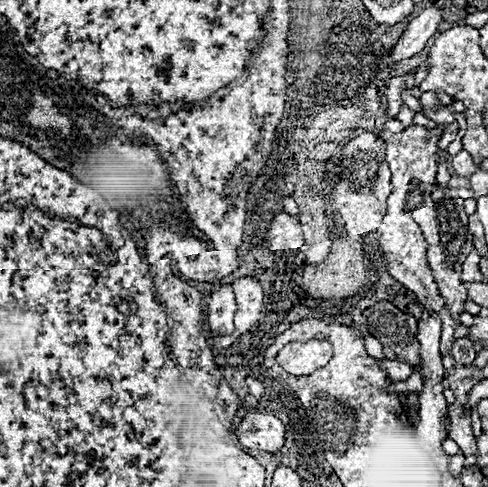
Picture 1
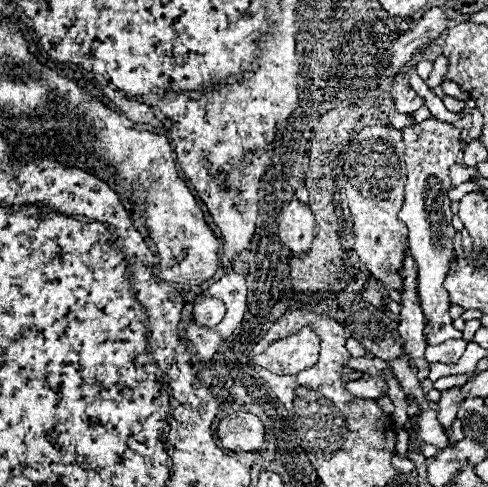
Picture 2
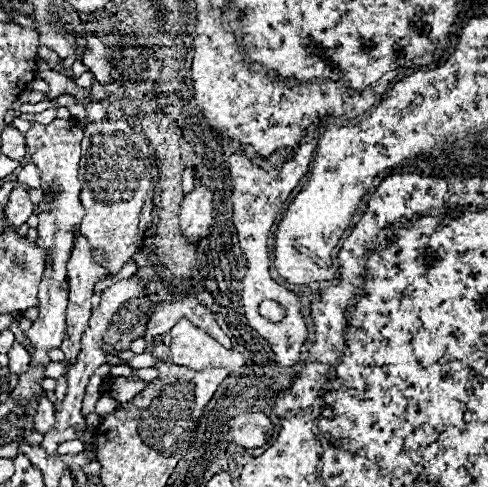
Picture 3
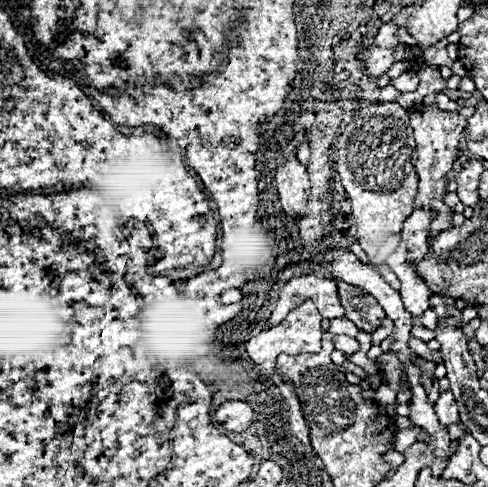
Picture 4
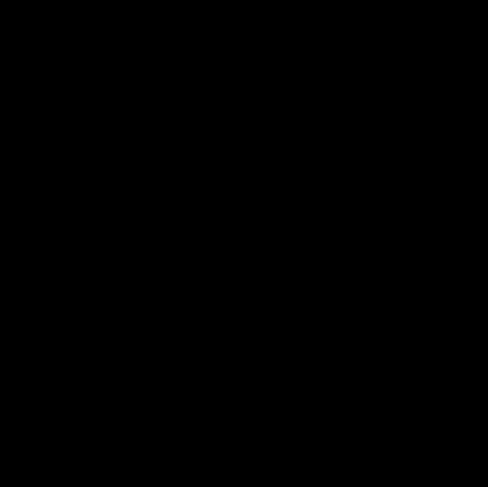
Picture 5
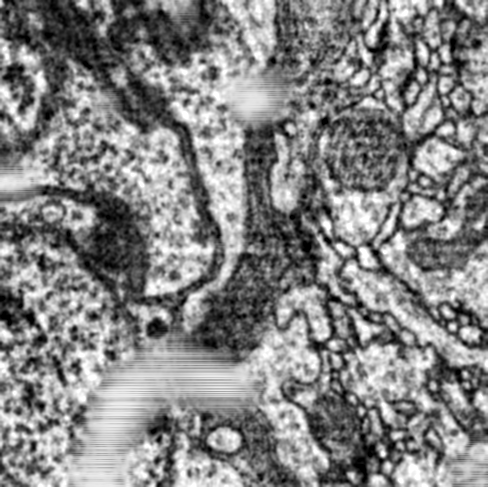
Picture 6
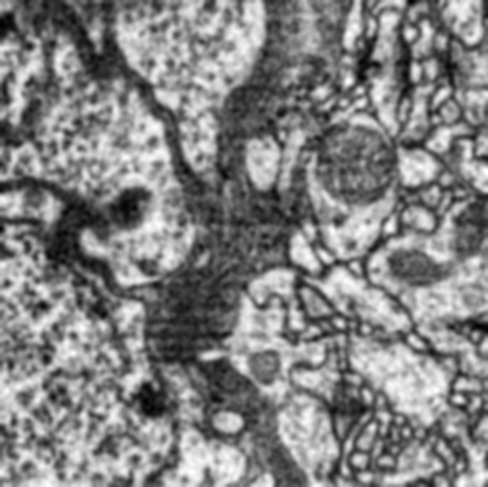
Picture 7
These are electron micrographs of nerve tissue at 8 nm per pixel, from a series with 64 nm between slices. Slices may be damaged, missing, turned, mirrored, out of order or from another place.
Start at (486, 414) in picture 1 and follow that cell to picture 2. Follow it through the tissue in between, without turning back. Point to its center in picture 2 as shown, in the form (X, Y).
(480, 422)

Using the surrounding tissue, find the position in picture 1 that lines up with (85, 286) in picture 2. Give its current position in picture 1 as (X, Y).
(100, 283)

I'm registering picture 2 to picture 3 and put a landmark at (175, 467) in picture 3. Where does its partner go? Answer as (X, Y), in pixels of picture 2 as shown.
(312, 467)

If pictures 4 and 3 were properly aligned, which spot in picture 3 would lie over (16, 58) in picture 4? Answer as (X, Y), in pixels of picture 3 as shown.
(465, 45)

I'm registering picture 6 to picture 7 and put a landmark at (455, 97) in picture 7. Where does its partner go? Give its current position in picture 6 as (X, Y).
(462, 80)

